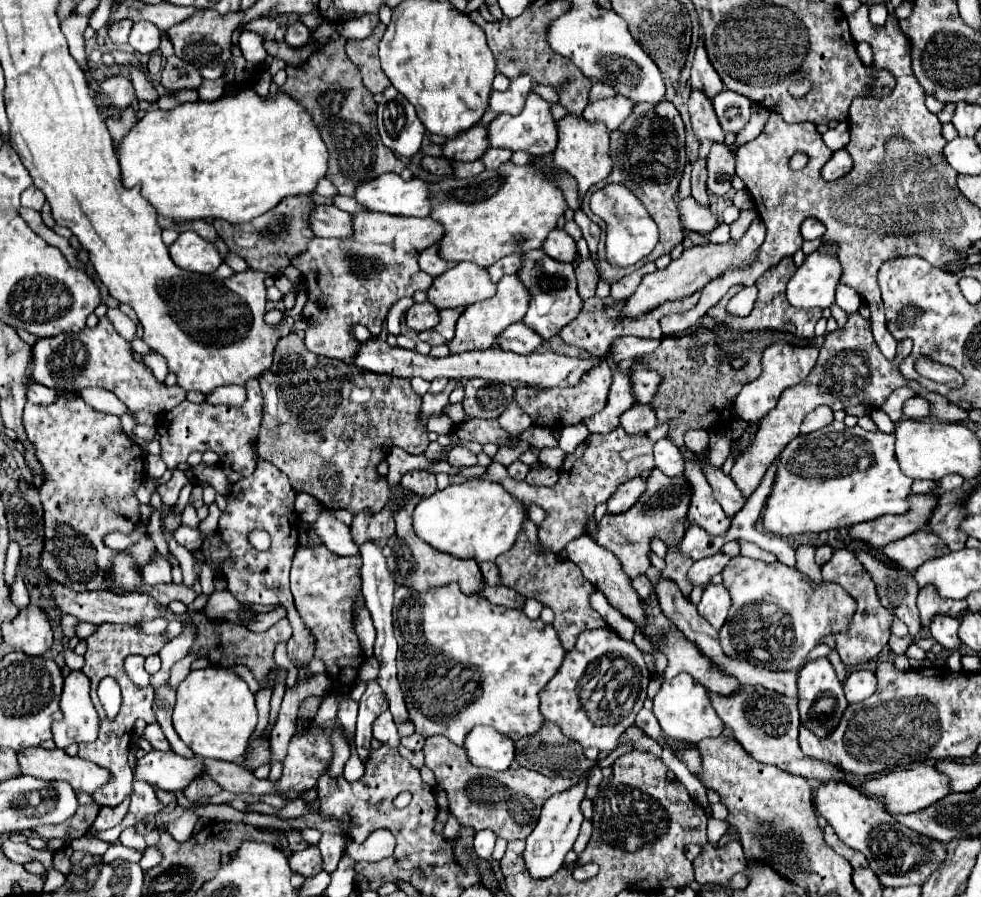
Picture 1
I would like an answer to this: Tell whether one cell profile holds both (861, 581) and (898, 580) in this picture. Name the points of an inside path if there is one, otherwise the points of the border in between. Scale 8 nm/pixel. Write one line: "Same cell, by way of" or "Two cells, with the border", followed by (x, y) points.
Two cells, with the border (856, 554), (858, 561), (868, 571), (877, 587), (876, 591), (878, 592), (880, 603), (895, 618)

